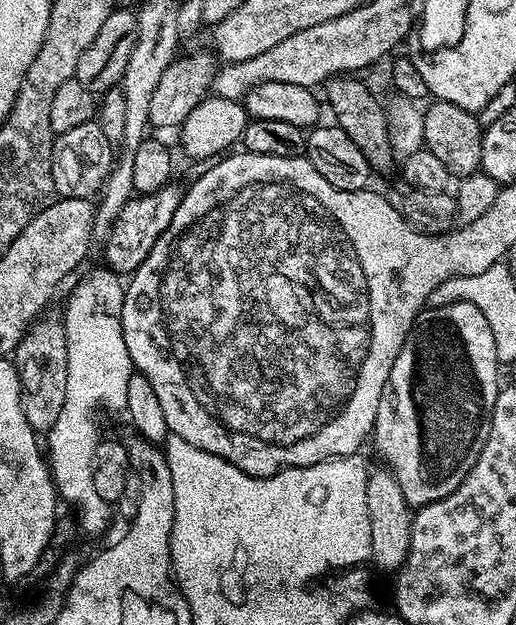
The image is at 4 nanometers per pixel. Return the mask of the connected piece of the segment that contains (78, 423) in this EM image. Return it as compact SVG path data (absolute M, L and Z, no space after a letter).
M101 267L79 281L66 303L64 315L62 314L67 341L66 398L61 415L46 433L46 453L59 498L79 510L77 526L80 525L81 529L90 535L104 532L110 525L112 515L114 519L113 506L103 501L93 486L94 452L100 440L95 415L99 408L118 412L124 410L127 386L135 372L135 367L130 361L129 349L122 335L121 313L124 288L121 278L115 272Z

